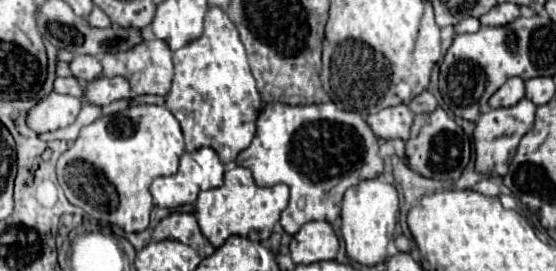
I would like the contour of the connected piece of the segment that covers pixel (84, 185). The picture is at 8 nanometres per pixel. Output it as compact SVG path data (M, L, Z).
M151 104L133 106L113 116L99 118L93 124L85 126L79 132L79 138L73 142L73 146L65 154L61 154L57 162L57 180L65 190L67 200L73 206L83 208L89 216L93 216L101 224L115 224L125 232L141 232L149 226L149 212L153 208L153 198L149 194L151 182L157 176L175 174L179 170L179 158L183 152L185 146L179 122L165 106L151 106Z

